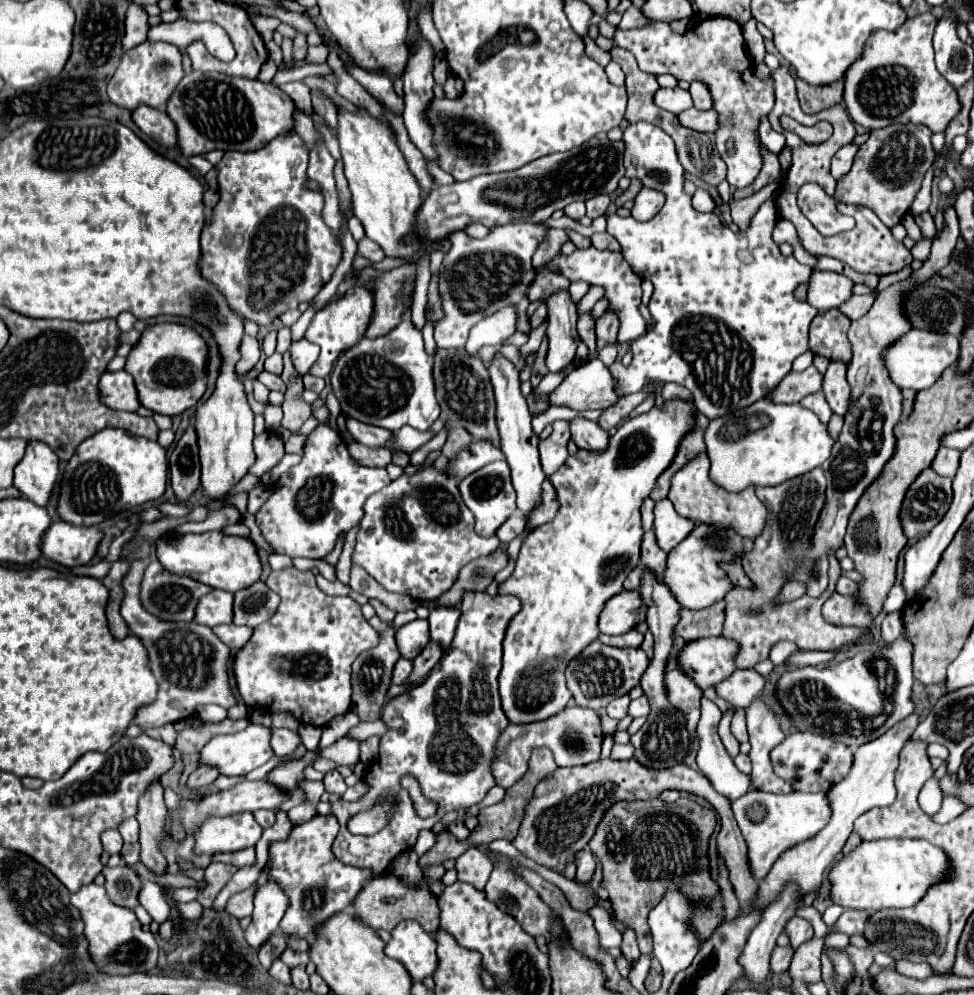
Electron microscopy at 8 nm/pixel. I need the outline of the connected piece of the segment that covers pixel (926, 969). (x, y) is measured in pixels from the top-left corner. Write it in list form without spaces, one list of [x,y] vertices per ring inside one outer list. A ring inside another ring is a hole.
[[[898,963],[896,965],[898,971],[902,975],[908,975],[908,977],[916,977],[916,979],[928,979],[928,977],[934,977],[934,969],[926,963]]]

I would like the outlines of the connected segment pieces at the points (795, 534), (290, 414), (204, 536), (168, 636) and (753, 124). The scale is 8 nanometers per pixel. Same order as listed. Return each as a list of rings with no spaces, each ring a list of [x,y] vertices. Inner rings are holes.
[[[820,467],[812,469],[810,473],[804,473],[796,479],[790,479],[788,483],[782,483],[780,487],[758,487],[756,489],[758,499],[768,507],[768,523],[760,535],[760,539],[754,541],[754,549],[748,551],[742,557],[742,565],[746,575],[752,581],[750,589],[732,589],[728,591],[728,595],[724,597],[726,607],[724,607],[724,631],[722,637],[732,639],[738,643],[738,651],[736,651],[736,669],[754,669],[756,663],[766,661],[770,655],[770,649],[778,643],[778,641],[792,641],[796,643],[800,649],[808,651],[808,649],[820,649],[820,651],[832,651],[842,647],[844,643],[858,643],[860,637],[866,633],[866,629],[858,629],[858,627],[836,627],[824,621],[820,607],[822,603],[832,595],[832,591],[836,589],[836,581],[840,577],[840,565],[836,559],[836,551],[828,551],[828,559],[830,559],[830,583],[828,589],[818,597],[818,599],[796,599],[792,603],[776,603],[780,589],[792,579],[792,573],[796,571],[796,567],[802,563],[802,559],[810,553],[812,549],[812,535],[820,517],[820,511],[824,509],[826,503],[826,477],[822,473]]]
[[[290,351],[283,354],[284,371],[282,371],[282,381],[286,381],[286,401],[282,405],[284,409],[284,419],[282,419],[282,427],[296,433],[304,421],[312,415],[310,403],[306,403],[302,399],[302,391],[304,391],[304,383],[300,373],[294,371],[292,359],[290,359]]]
[[[210,531],[210,533],[200,533],[200,535],[186,533],[186,535],[176,535],[176,537],[158,541],[156,557],[164,569],[176,575],[186,575],[214,589],[224,589],[230,593],[250,587],[252,583],[260,579],[260,573],[262,573],[254,543],[244,537],[224,535],[222,531]]]
[[[142,559],[142,561],[134,561],[128,575],[124,577],[124,601],[122,601],[122,607],[120,607],[120,613],[124,617],[124,621],[128,623],[130,631],[136,633],[144,647],[148,649],[148,655],[150,655],[150,669],[154,673],[154,677],[158,679],[158,697],[156,697],[156,703],[152,703],[150,707],[144,707],[144,711],[140,711],[140,715],[136,715],[136,723],[142,725],[144,729],[150,729],[150,727],[160,727],[160,725],[166,725],[166,723],[176,723],[176,721],[184,721],[184,719],[190,719],[196,715],[196,707],[198,705],[206,705],[206,703],[214,703],[214,705],[220,705],[224,709],[230,709],[232,705],[238,703],[238,697],[234,695],[232,691],[232,685],[230,685],[230,669],[228,665],[232,663],[232,651],[226,643],[222,643],[220,639],[216,639],[214,631],[196,623],[196,621],[190,621],[190,623],[172,623],[172,621],[162,621],[158,619],[156,615],[150,615],[142,603],[140,603],[140,583],[142,583],[142,575],[144,575],[144,569],[148,567],[150,559]]]
[[[714,17],[696,23],[686,33],[674,33],[668,23],[650,19],[650,23],[644,27],[628,31],[616,29],[614,43],[628,49],[644,73],[670,73],[688,83],[702,81],[708,85],[714,111],[718,113],[718,129],[714,131],[716,149],[722,161],[728,165],[728,183],[736,189],[750,185],[762,169],[758,127],[760,119],[766,117],[774,107],[774,79],[760,79],[752,71],[752,61],[744,51],[740,25],[732,19]]]

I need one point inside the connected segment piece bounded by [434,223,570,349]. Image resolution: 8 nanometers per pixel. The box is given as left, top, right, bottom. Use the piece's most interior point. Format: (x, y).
(478, 277)

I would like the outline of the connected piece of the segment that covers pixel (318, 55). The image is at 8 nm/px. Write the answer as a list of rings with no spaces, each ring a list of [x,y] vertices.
[[[324,45],[308,47],[306,51],[306,63],[324,63],[326,57],[328,57],[328,49]]]

